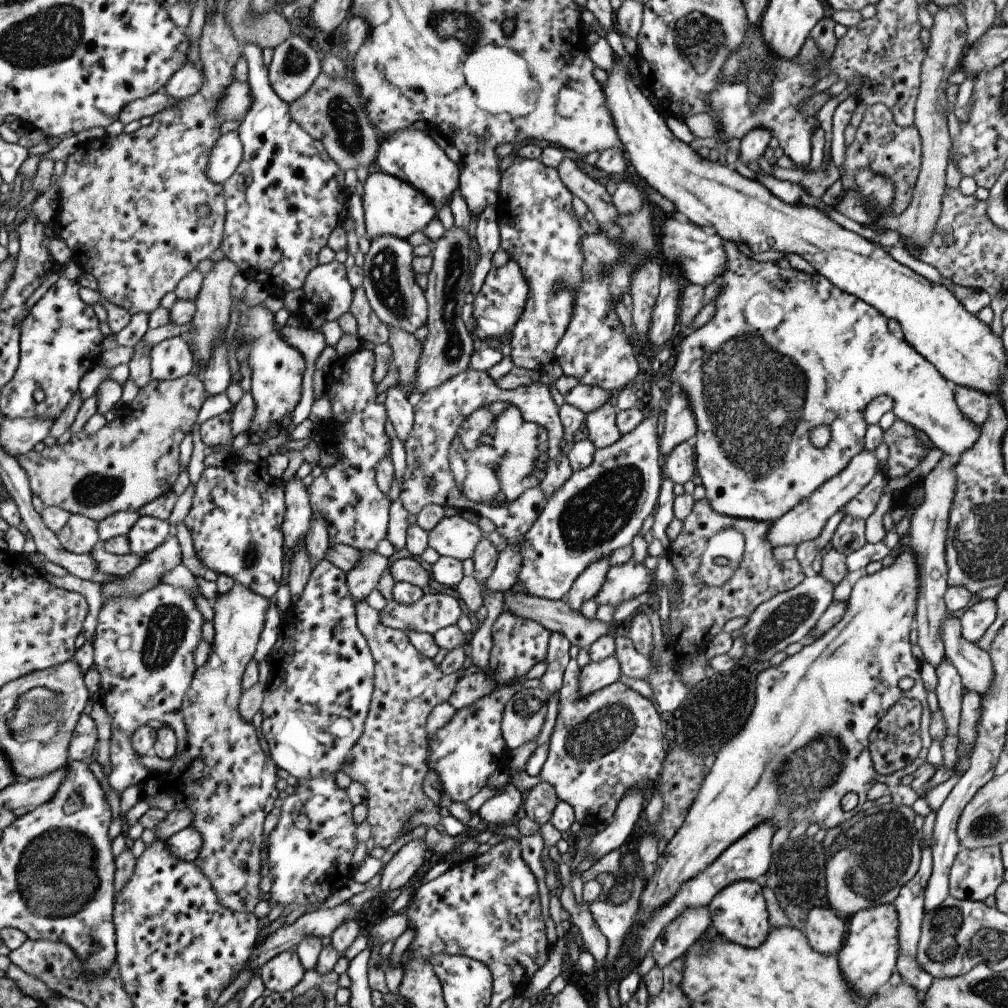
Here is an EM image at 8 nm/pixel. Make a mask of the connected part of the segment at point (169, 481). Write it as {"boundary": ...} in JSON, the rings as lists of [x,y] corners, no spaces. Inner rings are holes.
{"boundary":[[[193,374],[174,380],[157,381],[151,379],[130,404],[118,406],[117,416],[105,424],[95,434],[80,431],[62,445],[45,446],[41,452],[31,450],[15,457],[17,464],[27,476],[31,494],[37,496],[45,507],[57,506],[70,514],[87,516],[95,523],[118,511],[137,511],[141,506],[172,490],[180,469],[178,449],[184,436],[191,432],[201,405],[206,400],[206,392],[200,380]]]}

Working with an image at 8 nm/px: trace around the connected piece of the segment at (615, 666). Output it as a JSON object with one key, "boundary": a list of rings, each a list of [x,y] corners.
{"boundary":[[[609,656],[599,662],[589,662],[579,672],[579,696],[589,696],[606,685],[616,682],[621,676],[619,664],[614,656]]]}

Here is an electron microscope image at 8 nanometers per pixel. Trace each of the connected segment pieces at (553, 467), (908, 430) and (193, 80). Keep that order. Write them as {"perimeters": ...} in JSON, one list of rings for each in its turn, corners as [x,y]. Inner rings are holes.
{"perimeters":[[[[466,369],[464,372],[459,372],[459,375],[445,380],[443,384],[439,384],[437,388],[431,388],[427,390],[423,396],[418,396],[413,399],[413,428],[405,440],[403,447],[405,449],[405,470],[401,474],[402,484],[398,486],[400,494],[398,495],[403,508],[408,514],[416,515],[423,506],[429,504],[435,504],[441,506],[443,509],[453,508],[462,511],[472,511],[480,517],[484,517],[489,520],[494,527],[494,530],[503,536],[506,542],[513,544],[517,542],[519,538],[525,535],[525,532],[529,530],[531,524],[537,520],[539,512],[543,510],[547,498],[571,476],[572,471],[567,461],[567,454],[563,454],[559,442],[566,437],[561,427],[561,420],[559,420],[559,408],[550,396],[549,387],[539,382],[529,384],[529,386],[519,386],[515,389],[501,390],[497,384],[491,378],[489,374],[483,371],[477,371],[474,369]]],[[[895,420],[893,425],[883,432],[882,439],[889,453],[882,469],[888,480],[907,476],[926,457],[925,448],[918,440],[917,432],[901,420]]],[[[187,61],[168,79],[162,90],[169,98],[179,101],[195,94],[201,88],[201,84],[203,84],[201,68]]]]}

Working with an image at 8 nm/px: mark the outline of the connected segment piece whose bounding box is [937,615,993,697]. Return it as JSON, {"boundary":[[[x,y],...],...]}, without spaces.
{"boundary":[[[948,615],[937,632],[943,642],[945,660],[957,670],[962,687],[983,696],[993,678],[987,651],[961,638],[959,618]]]}

